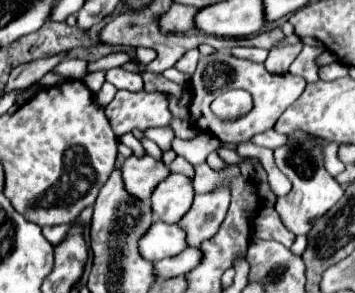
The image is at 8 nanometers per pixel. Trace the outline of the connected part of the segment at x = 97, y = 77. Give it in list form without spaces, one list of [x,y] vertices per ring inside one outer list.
[[[100,70],[100,72],[92,72],[92,74],[88,74],[88,76],[84,78],[84,82],[86,82],[86,86],[88,86],[92,92],[100,92],[102,82],[104,82],[104,72],[102,72],[102,70]]]

